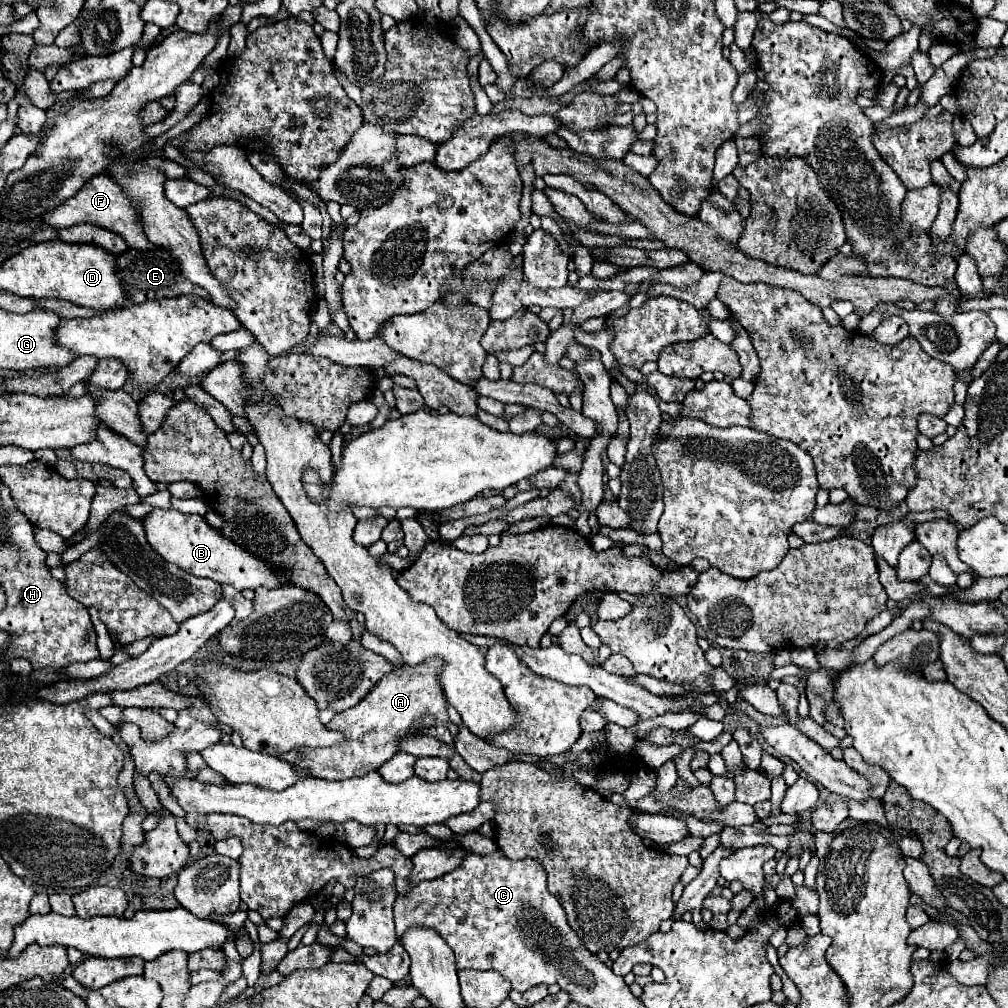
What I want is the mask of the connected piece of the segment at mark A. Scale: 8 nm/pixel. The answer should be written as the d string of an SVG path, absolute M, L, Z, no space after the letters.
M441 657L427 659L415 667L395 667L389 675L377 681L377 685L355 707L335 715L329 723L329 729L345 733L345 745L337 745L337 749L299 749L303 757L295 763L297 769L309 769L319 779L363 777L389 761L397 753L399 737L407 735L431 735L449 747L455 747L447 729L449 703L439 683L443 667L445 661Z

